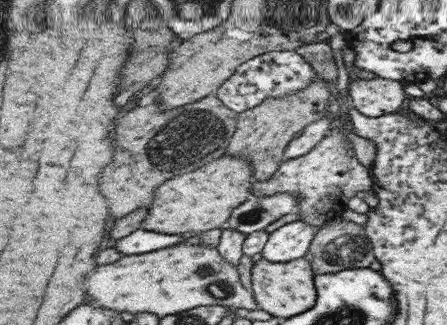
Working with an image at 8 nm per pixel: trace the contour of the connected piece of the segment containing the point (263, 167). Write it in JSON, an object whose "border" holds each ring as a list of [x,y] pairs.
{"border":[[[315,75],[314,80],[300,90],[284,98],[266,98],[260,106],[239,113],[237,130],[227,148],[228,156],[244,156],[253,169],[255,181],[270,181],[285,162],[285,150],[307,124],[325,118],[327,105],[332,100],[333,82]]]}

